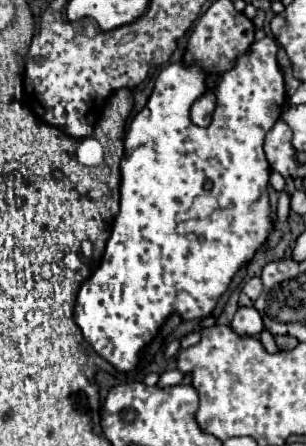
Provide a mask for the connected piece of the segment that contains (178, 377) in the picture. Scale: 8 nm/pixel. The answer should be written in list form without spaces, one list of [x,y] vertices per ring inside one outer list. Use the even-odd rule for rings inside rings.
[[[167,370],[167,372],[163,372],[163,374],[159,376],[157,386],[159,386],[159,388],[169,388],[169,386],[179,384],[181,380],[183,380],[183,374],[181,374],[179,370]]]

